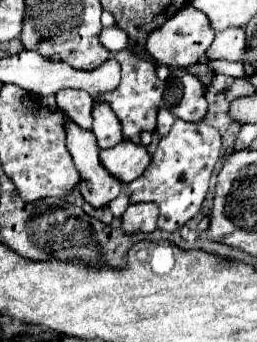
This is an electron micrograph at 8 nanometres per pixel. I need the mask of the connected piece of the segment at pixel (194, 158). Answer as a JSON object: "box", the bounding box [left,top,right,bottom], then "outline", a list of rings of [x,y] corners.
{"box":[127,120,221,232],"outline":[[[175,120],[169,134],[159,140],[159,146],[147,170],[137,180],[127,184],[127,194],[131,202],[157,202],[157,226],[165,232],[179,230],[189,218],[193,218],[199,212],[209,190],[209,178],[219,158],[219,150],[221,134],[213,126],[205,122]]]}

